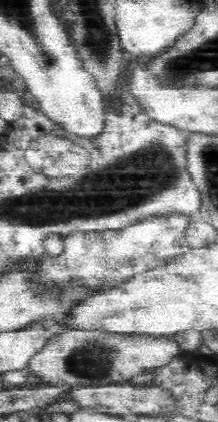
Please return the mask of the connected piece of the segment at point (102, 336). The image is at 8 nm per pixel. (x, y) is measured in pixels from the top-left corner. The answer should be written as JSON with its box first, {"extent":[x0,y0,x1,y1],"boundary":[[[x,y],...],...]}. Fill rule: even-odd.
{"extent":[26,328,180,386],"boundary":[[[70,328],[52,335],[26,365],[30,373],[36,373],[46,383],[66,383],[66,385],[96,386],[103,383],[130,382],[133,377],[160,370],[178,359],[180,347],[174,337],[156,337],[145,333],[116,333],[101,329]]]}

